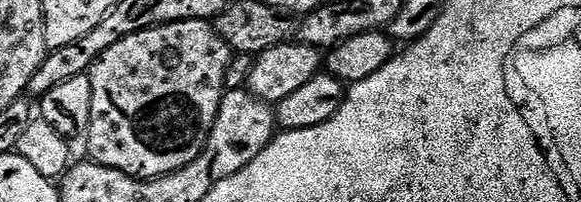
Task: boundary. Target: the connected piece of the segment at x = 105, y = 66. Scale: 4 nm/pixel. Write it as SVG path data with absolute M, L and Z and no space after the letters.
M171 21L165 25L156 25L152 29L143 29L134 35L126 35L126 39L118 39L118 43L114 43L114 47L106 47L106 51L102 51L100 58L87 72L90 87L94 87L94 100L90 102L90 127L86 134L87 156L99 165L117 169L140 181L153 181L156 177L165 177L194 163L194 159L198 159L198 155L202 155L210 131L218 119L220 104L226 92L224 88L226 67L230 67L233 56L234 50L228 46L226 39L222 39L222 35L216 30L212 21Z

